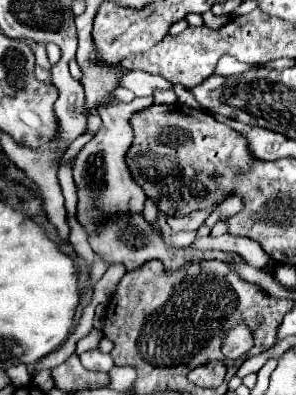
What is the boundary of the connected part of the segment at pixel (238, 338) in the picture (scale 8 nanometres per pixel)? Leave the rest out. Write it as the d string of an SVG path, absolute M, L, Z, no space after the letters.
M239 324L239 326L233 326L225 338L223 338L223 354L227 358L241 358L245 352L249 352L253 346L253 334L249 330L249 326L245 324Z

